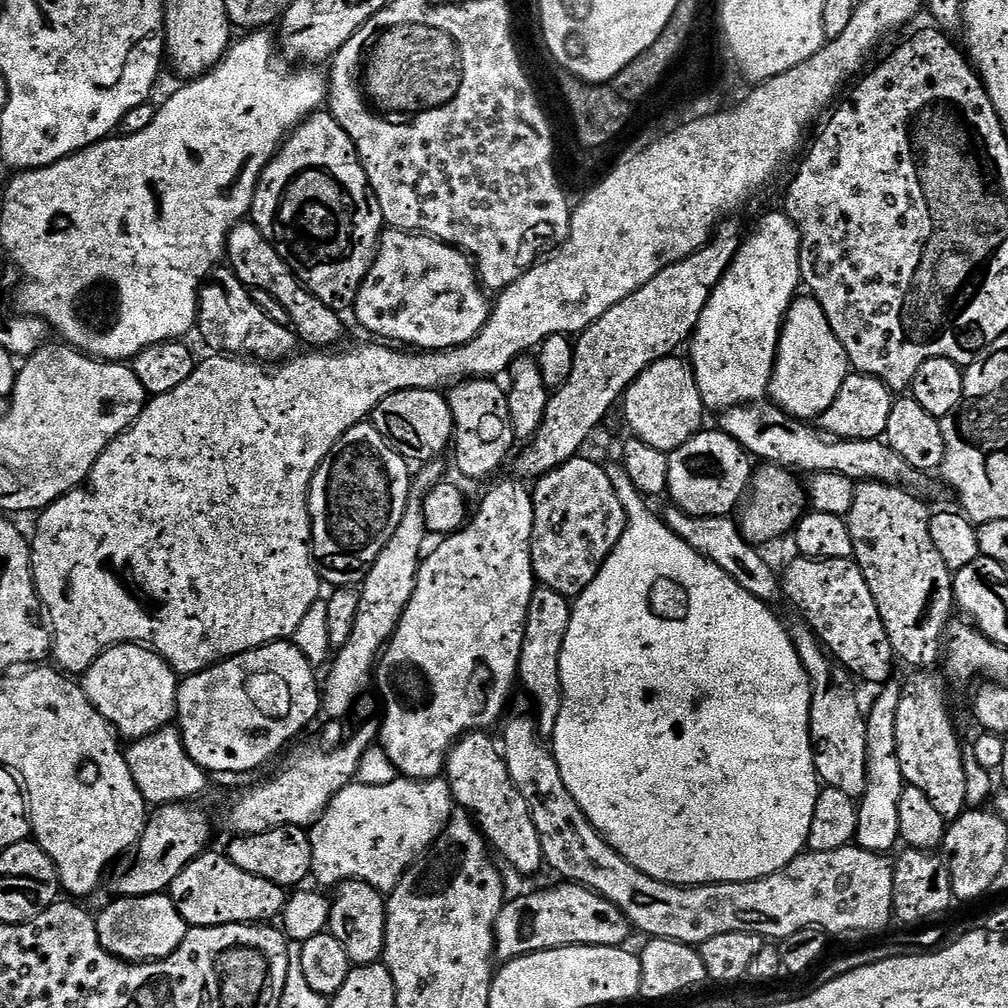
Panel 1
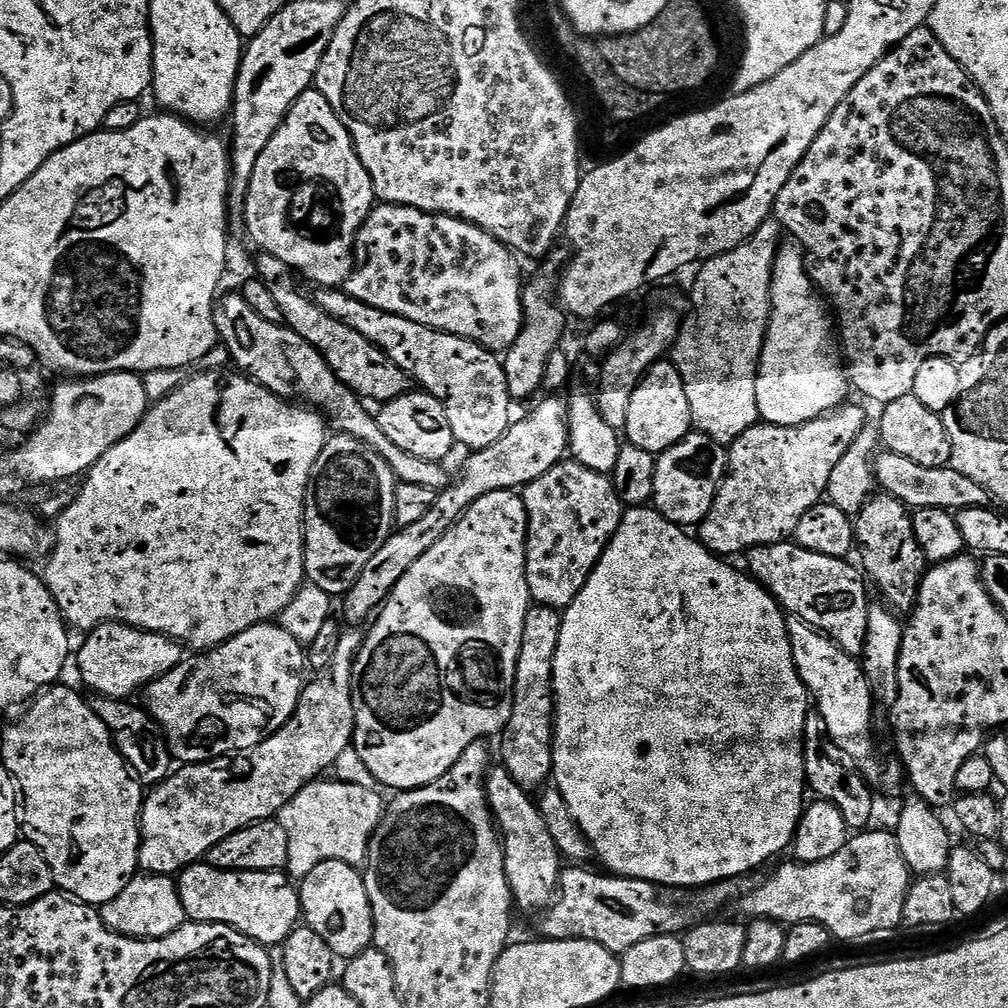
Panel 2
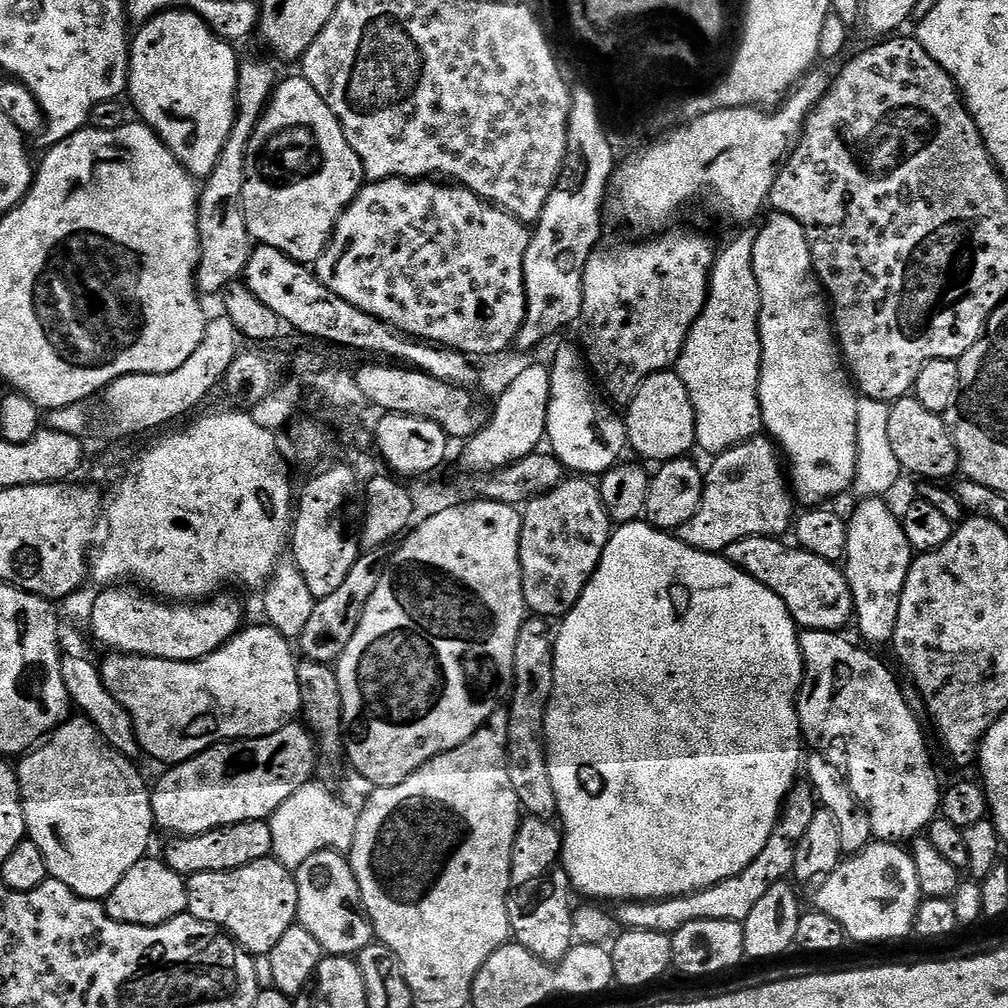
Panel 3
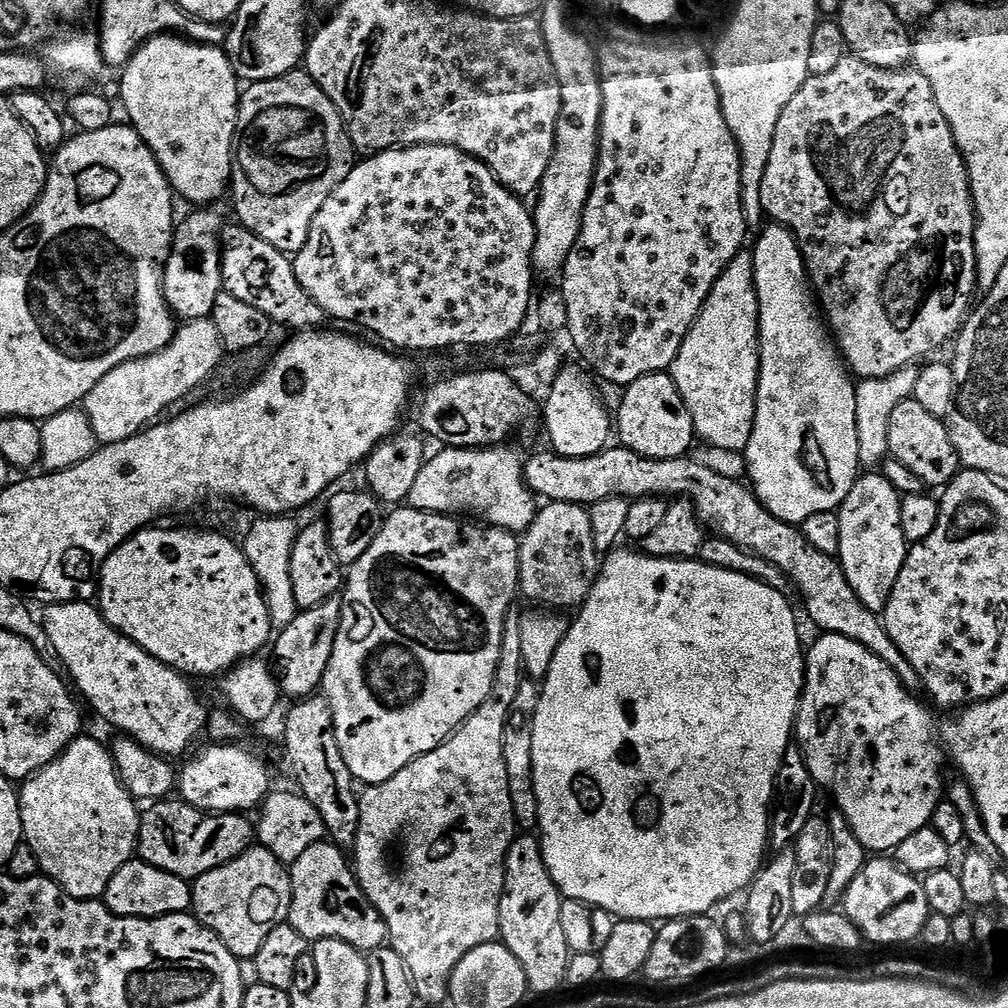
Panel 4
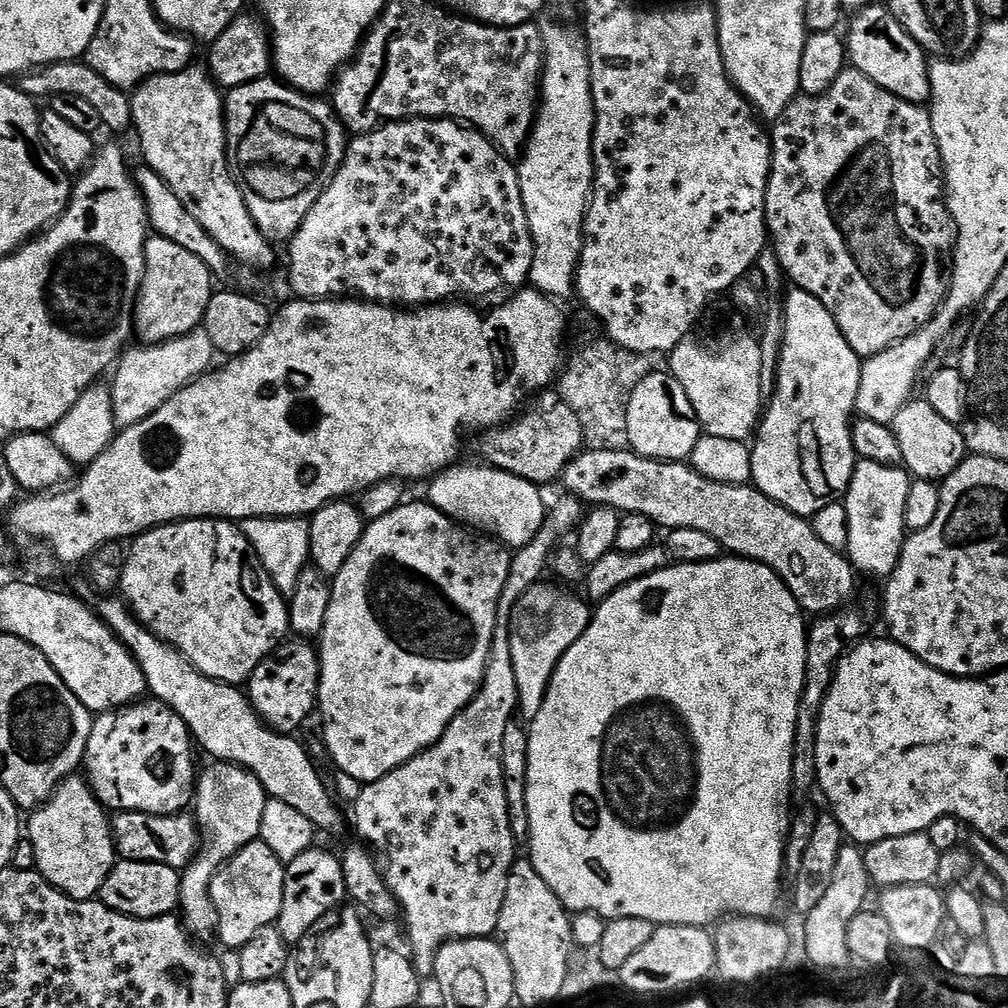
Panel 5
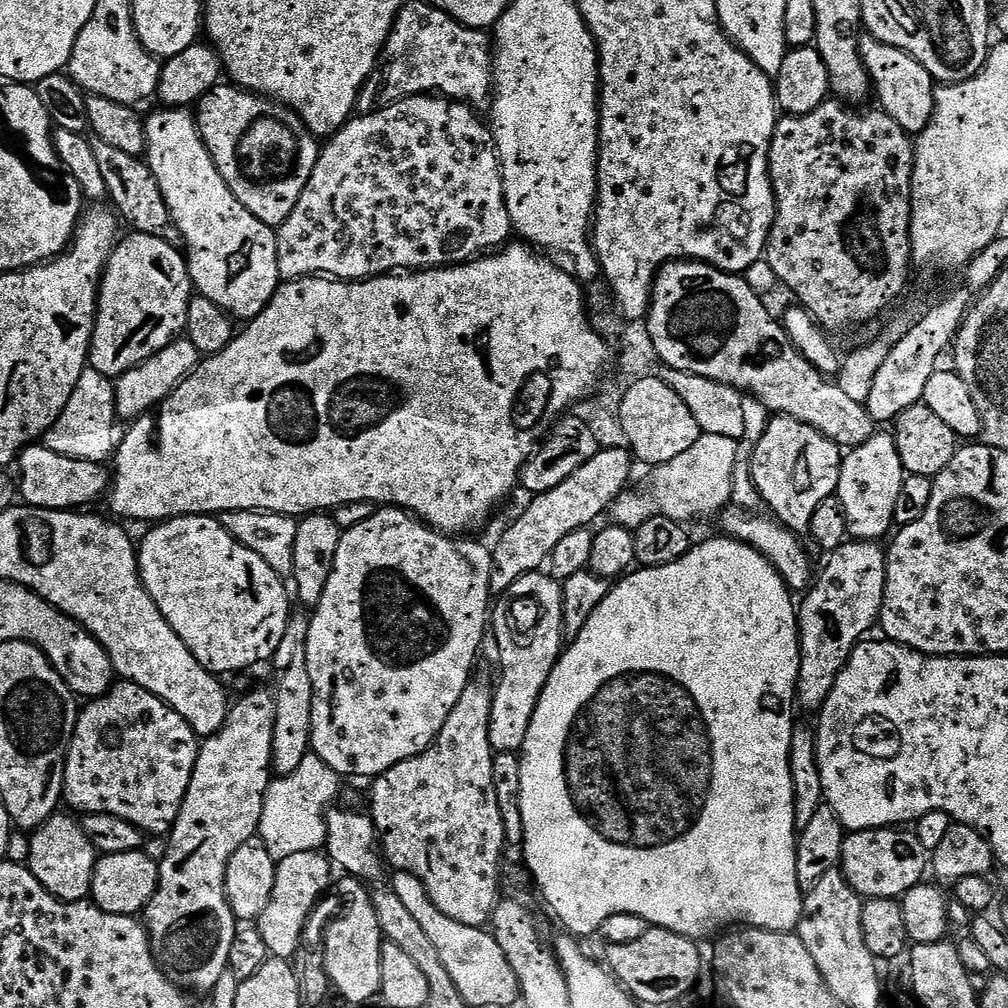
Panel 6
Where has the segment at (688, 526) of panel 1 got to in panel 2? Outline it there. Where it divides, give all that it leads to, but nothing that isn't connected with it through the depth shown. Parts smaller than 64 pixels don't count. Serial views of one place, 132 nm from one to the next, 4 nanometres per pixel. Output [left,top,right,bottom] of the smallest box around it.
[786,613,876,761]

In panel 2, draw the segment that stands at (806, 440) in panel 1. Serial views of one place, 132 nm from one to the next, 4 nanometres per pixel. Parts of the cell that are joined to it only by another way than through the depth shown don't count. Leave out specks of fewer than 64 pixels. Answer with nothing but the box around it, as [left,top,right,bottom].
[874,450,990,514]

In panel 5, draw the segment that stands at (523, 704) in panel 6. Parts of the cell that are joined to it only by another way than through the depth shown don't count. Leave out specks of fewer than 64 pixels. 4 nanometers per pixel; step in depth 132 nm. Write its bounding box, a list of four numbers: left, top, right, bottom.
[508,582,591,722]

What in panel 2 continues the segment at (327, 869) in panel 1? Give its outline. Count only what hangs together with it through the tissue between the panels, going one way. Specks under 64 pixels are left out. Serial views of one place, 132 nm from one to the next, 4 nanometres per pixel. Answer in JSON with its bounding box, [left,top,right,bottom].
[278,778,386,882]

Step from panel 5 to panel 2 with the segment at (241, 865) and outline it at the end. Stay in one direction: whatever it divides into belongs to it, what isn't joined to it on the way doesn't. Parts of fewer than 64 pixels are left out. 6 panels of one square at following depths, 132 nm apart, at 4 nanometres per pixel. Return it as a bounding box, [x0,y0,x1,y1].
[178,862,301,946]

